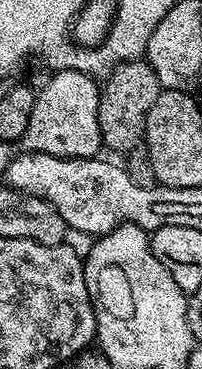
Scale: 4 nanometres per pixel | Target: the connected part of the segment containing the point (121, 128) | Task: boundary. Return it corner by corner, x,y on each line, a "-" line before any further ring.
143,59
117,66
111,76
102,82
99,95
99,134
108,150
111,148
115,153
126,155
144,144
149,107
153,107
153,99
157,99
160,91
157,75

